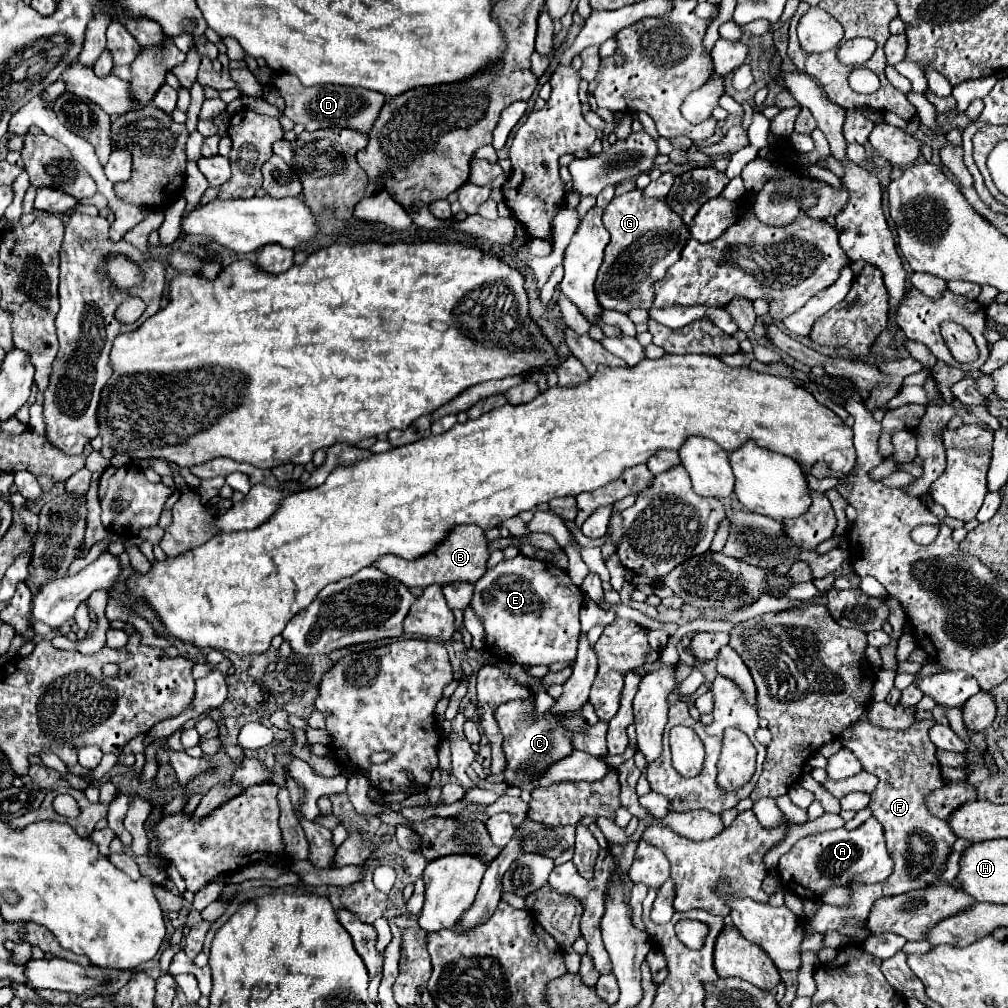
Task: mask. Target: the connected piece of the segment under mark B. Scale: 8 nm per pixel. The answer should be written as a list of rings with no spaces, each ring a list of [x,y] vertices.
[[[461,525],[451,531],[451,537],[447,537],[447,541],[443,545],[439,545],[439,549],[435,549],[435,553],[427,553],[427,557],[407,561],[407,559],[395,557],[395,555],[387,555],[387,557],[381,557],[379,561],[375,561],[375,567],[381,569],[383,573],[387,573],[389,577],[401,581],[407,587],[425,589],[433,583],[449,585],[455,581],[477,583],[481,579],[481,575],[487,571],[487,559],[489,559],[487,545],[489,545],[489,541],[487,541],[483,529],[479,529],[477,525]]]

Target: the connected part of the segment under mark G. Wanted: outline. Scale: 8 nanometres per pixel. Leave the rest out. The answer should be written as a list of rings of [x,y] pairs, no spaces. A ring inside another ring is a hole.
[[[633,189],[615,197],[603,211],[603,225],[611,235],[605,259],[597,275],[595,293],[605,309],[629,313],[635,307],[649,309],[653,305],[653,283],[661,281],[667,269],[681,257],[689,241],[689,227],[667,205],[665,199],[647,199],[641,189]]]

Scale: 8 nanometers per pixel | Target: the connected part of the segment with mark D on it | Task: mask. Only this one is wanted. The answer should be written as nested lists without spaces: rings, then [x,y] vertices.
[[[277,73],[273,77],[273,85],[281,93],[281,97],[285,99],[283,113],[293,123],[305,125],[307,131],[341,127],[341,129],[353,129],[359,133],[369,133],[373,127],[373,115],[377,115],[385,103],[385,95],[381,95],[377,91],[361,89],[361,87],[343,87],[343,85],[305,87],[291,73]]]

